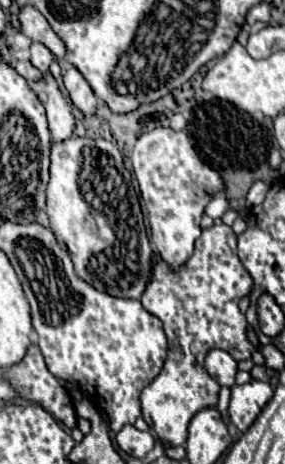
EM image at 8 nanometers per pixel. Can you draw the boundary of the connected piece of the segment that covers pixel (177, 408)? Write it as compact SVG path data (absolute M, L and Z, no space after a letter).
M213 225L203 229L201 237L195 241L193 255L177 269L169 269L169 265L155 253L149 287L145 287L145 295L141 295L143 307L157 315L163 323L163 331L169 341L169 355L161 369L161 373L141 391L141 411L147 425L157 433L157 437L165 445L183 445L187 439L187 425L191 417L205 407L215 407L219 399L219 383L213 383L213 377L205 371L205 355L217 347L229 351L237 361L250 359L257 347L247 339L247 319L241 315L237 303L241 297L249 295L253 287L253 279L249 271L245 271L243 263L237 257L237 235L227 225Z

